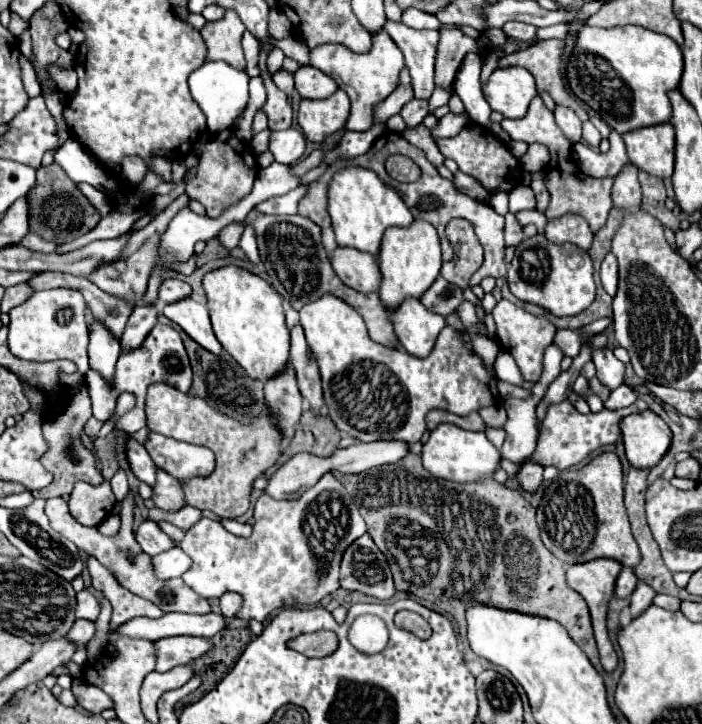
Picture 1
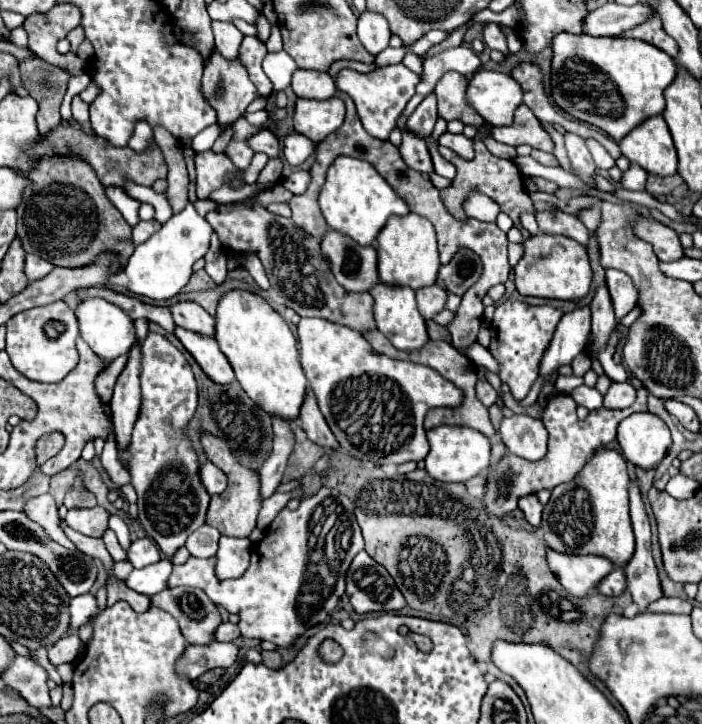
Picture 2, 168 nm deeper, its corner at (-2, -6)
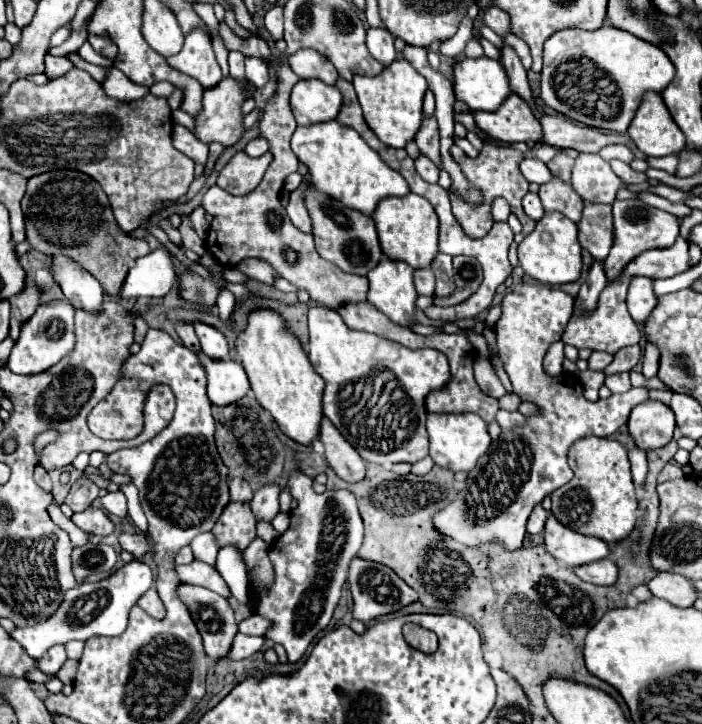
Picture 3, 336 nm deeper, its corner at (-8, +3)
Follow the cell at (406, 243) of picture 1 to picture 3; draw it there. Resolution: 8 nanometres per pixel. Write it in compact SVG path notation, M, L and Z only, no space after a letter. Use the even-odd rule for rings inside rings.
M410 192L406 196L388 196L382 198L372 214L378 230L378 240L382 246L382 252L392 260L408 262L412 268L426 268L430 266L432 258L438 252L438 216L432 208L432 204Z

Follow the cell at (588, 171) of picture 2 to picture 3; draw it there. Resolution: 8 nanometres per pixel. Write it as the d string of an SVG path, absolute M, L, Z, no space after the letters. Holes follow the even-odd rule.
M580 154L572 168L572 188L584 202L612 204L624 182L598 154Z

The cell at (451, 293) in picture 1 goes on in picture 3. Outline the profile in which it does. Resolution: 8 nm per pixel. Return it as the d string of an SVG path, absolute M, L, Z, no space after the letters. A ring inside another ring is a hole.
M420 268L414 270L414 286L416 292L422 296L432 296L434 294L434 274L430 268Z

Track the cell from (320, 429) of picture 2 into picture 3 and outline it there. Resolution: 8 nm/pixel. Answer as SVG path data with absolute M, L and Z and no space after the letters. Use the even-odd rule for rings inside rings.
M322 420L320 440L326 448L326 460L330 468L344 480L344 482L360 482L366 476L366 462L358 456L358 452L340 436L330 420Z

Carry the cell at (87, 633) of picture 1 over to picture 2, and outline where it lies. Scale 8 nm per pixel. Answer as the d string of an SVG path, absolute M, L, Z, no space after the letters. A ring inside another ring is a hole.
M66 635L62 637L62 641L56 641L56 645L52 645L48 649L48 659L50 663L54 665L60 665L60 663L74 663L76 657L78 657L78 651L80 651L80 637L78 635Z

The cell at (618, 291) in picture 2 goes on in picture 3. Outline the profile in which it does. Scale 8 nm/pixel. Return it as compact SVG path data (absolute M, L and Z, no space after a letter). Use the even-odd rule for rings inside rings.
M642 276L632 278L626 302L628 302L628 310L630 310L632 318L638 324L644 324L650 318L652 310L656 308L656 304L658 304L658 296L654 294L652 280L642 278Z

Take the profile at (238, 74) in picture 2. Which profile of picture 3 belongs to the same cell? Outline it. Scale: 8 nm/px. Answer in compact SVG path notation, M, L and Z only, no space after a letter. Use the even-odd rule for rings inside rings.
M224 78L216 88L204 92L202 112L194 118L194 136L204 142L220 142L224 148L234 146L242 134L242 84L236 80Z

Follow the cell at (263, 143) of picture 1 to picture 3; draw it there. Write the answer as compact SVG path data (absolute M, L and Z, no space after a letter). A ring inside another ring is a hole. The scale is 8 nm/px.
M238 152L220 170L218 186L224 188L226 192L234 194L234 196L244 196L244 194L252 192L260 184L260 180L262 180L266 168L270 166L270 162L272 162L270 152L266 152L260 158L250 158L244 152Z

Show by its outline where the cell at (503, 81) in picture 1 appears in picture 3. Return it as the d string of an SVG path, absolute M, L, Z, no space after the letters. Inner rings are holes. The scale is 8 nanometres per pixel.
M486 56L478 58L478 60L464 58L464 60L456 62L452 66L452 88L454 88L456 100L464 102L474 112L478 112L478 110L492 112L504 102L504 96L512 94L502 64L498 60L492 60L492 58L486 58Z

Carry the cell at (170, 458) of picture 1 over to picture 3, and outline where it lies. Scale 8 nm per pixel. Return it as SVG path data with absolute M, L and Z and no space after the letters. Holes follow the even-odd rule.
M232 478L232 480L230 480L230 498L232 498L234 502L244 502L244 504L252 502L252 490L250 490L248 482Z

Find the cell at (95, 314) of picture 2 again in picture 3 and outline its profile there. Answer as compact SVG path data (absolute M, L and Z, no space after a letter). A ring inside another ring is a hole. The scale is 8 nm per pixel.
M60 254L52 256L52 264L48 268L74 308L96 312L96 308L104 304L106 296L104 290L100 288L100 282L92 278L78 262Z

